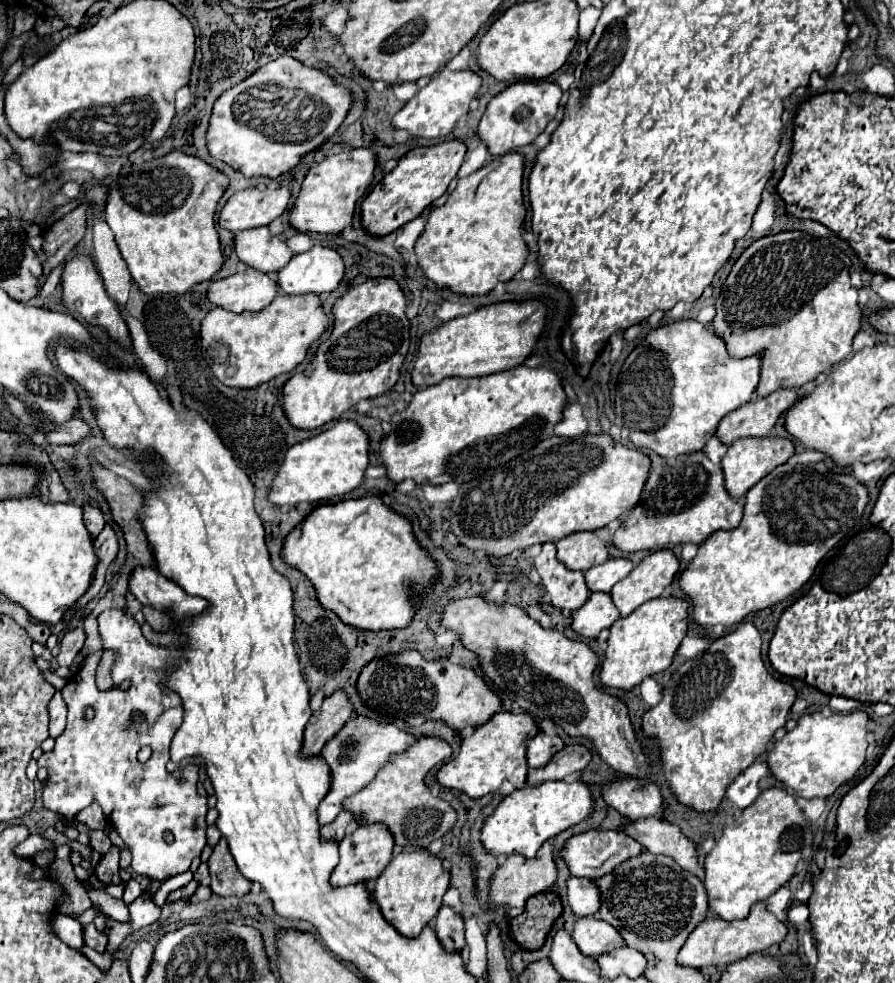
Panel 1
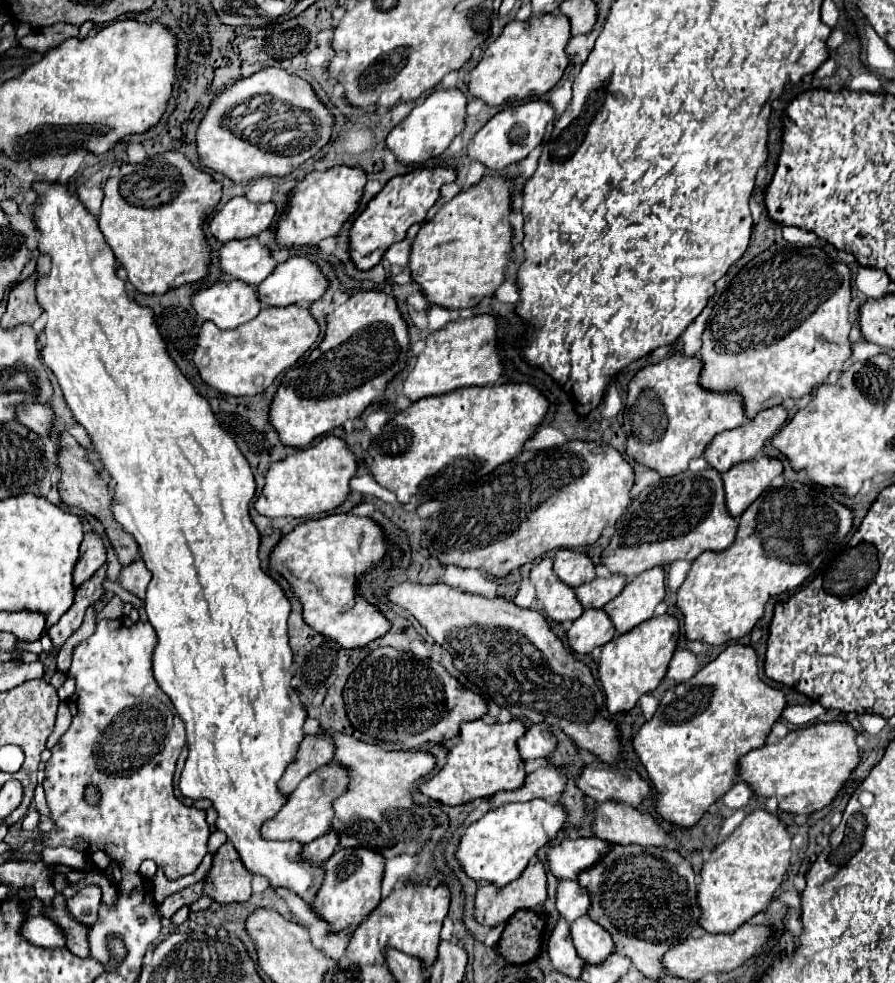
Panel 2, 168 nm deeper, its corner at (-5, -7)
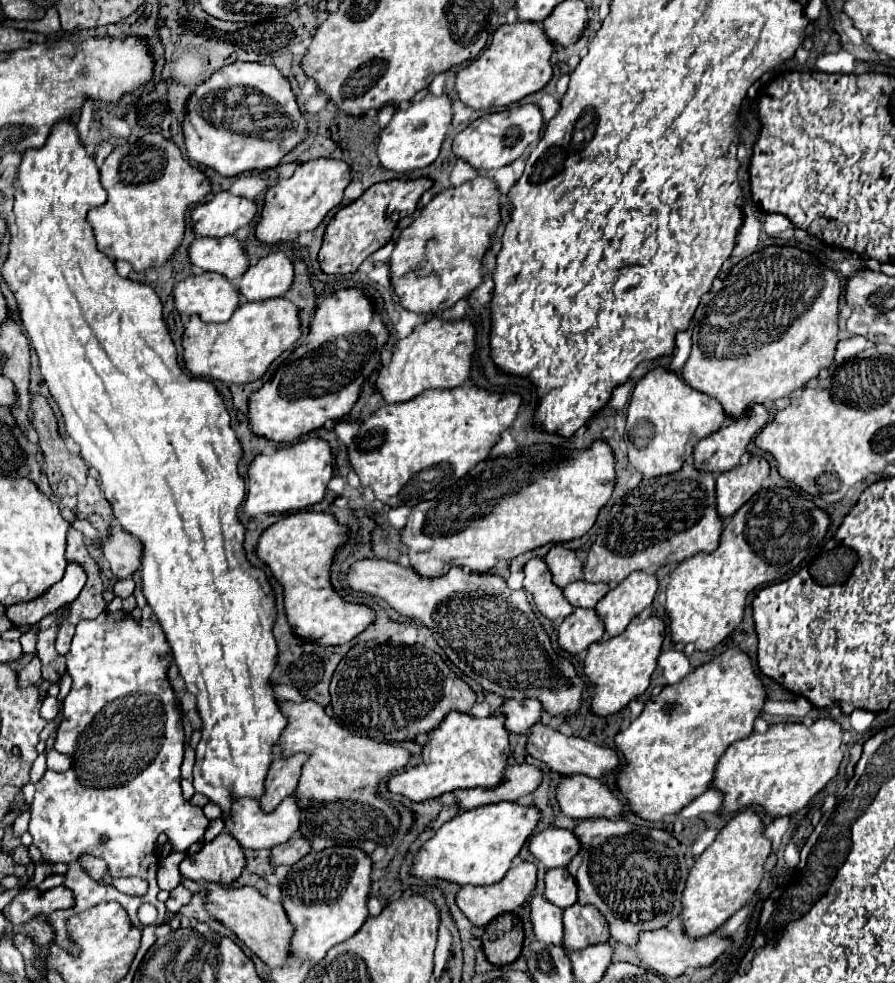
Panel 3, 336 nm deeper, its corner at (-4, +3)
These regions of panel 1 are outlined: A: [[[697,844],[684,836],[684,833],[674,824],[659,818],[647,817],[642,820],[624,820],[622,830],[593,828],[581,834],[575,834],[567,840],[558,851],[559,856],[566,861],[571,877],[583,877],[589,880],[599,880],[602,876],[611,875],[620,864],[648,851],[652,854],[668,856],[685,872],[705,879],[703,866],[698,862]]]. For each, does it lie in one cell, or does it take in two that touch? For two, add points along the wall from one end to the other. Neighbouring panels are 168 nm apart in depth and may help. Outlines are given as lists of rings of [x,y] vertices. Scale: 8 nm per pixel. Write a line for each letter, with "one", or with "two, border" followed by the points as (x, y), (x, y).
A: two, border (622, 830), (639, 841), (645, 850)

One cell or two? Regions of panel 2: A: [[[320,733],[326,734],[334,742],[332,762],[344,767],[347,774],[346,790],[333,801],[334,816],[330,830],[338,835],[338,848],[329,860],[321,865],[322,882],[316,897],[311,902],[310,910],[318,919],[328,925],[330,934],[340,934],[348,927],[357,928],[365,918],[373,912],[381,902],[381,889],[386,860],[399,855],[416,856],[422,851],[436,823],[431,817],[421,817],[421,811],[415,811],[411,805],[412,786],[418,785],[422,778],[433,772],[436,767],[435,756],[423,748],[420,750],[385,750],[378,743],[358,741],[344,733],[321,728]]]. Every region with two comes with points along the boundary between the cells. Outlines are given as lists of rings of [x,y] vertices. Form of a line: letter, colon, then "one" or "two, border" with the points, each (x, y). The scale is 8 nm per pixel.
A: two, border (338, 848), (363, 846), (386, 859)

